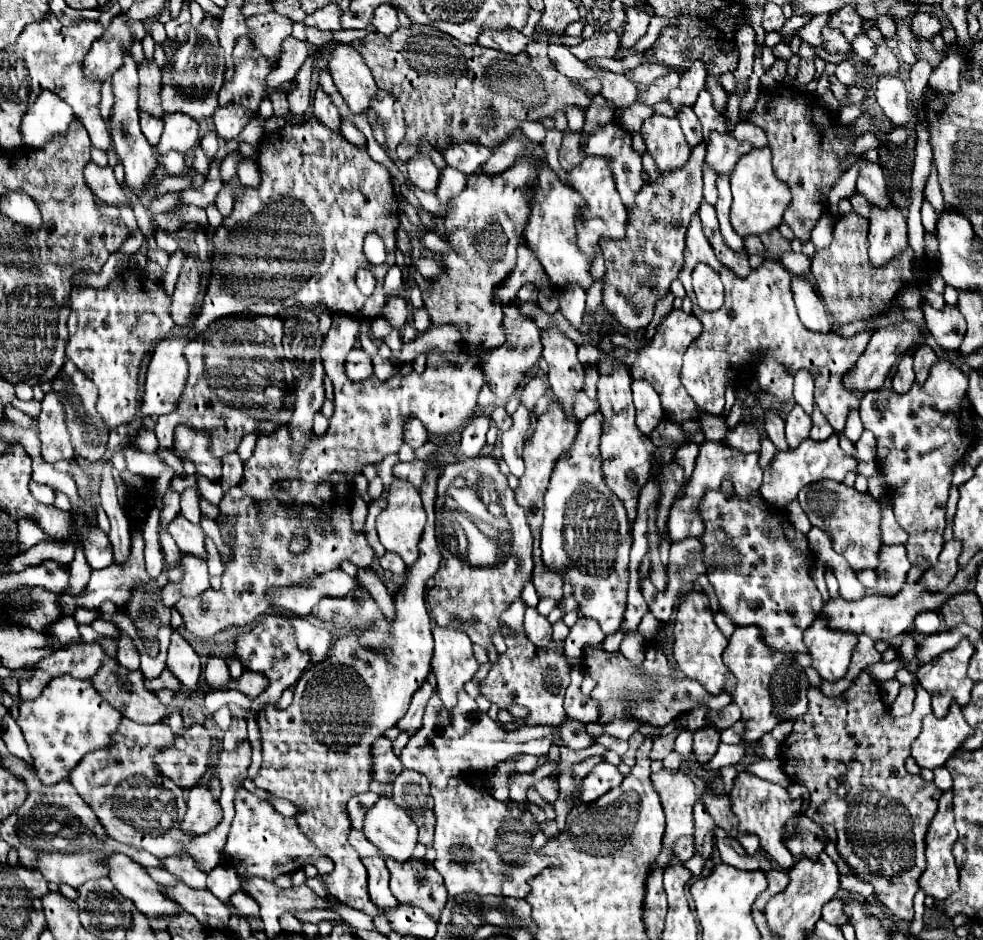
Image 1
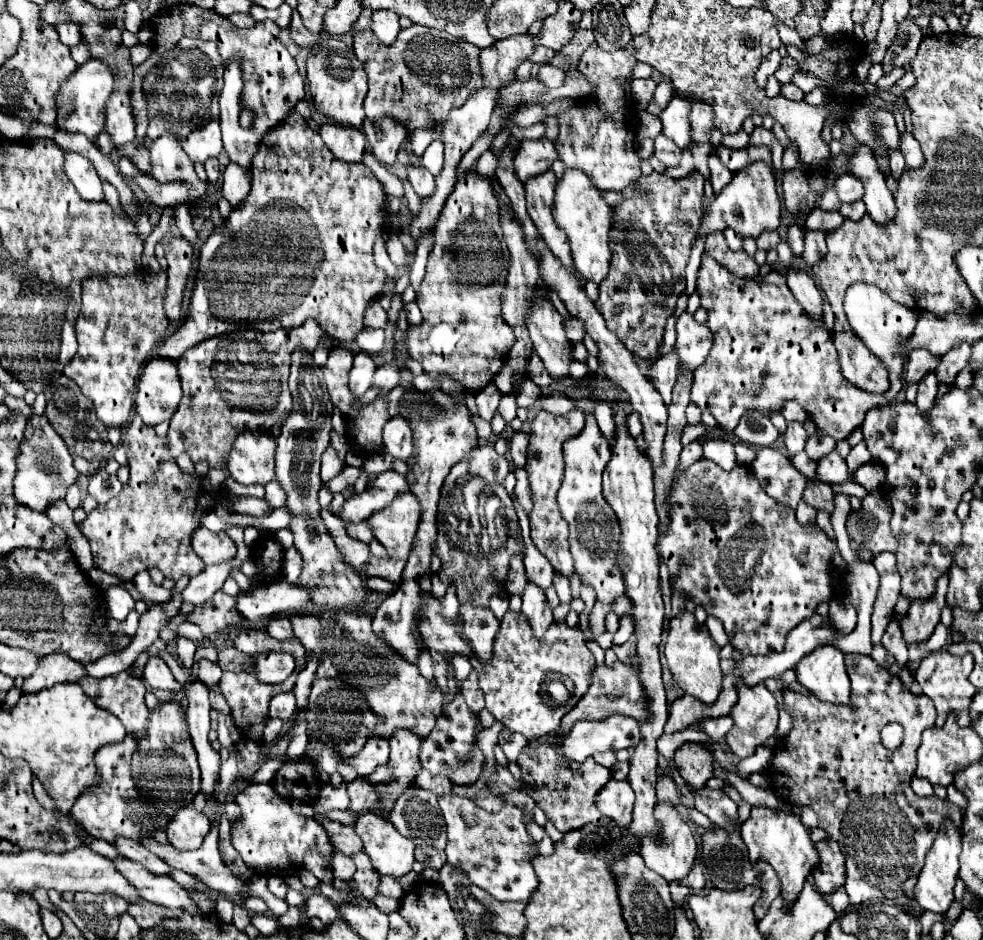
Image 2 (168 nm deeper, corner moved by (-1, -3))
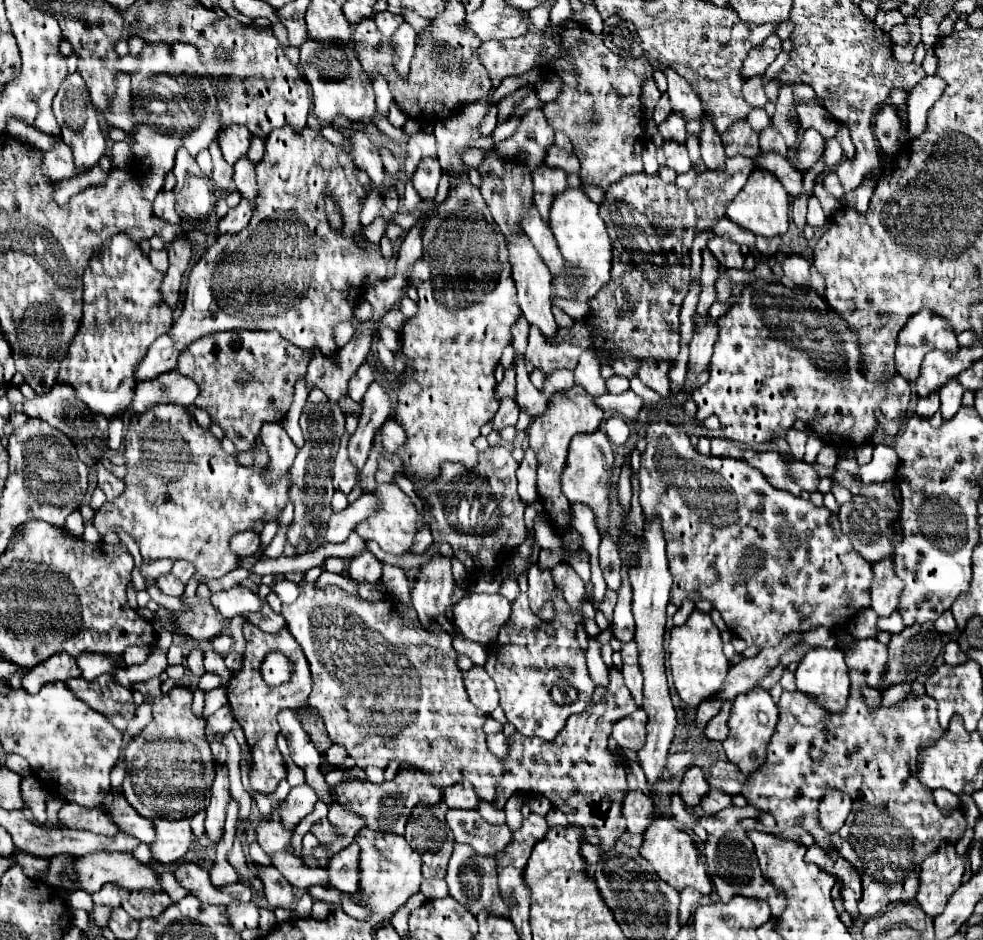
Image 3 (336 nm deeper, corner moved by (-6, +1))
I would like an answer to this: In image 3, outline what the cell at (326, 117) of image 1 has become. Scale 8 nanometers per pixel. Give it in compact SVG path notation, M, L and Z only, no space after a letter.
M362 130L352 132L348 140L352 144L352 160L354 160L354 164L370 176L372 184L382 186L382 182L384 182L384 166L382 166L378 148L370 142L370 138Z

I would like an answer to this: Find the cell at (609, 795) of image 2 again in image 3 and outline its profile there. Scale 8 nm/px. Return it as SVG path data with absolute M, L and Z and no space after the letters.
M638 790L628 792L624 806L622 806L622 814L624 814L624 818L628 822L628 830L632 834L644 834L654 818L654 802L652 802L652 798L644 796Z

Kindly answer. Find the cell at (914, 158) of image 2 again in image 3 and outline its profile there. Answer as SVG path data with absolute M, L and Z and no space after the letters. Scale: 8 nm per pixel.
M926 76L918 84L916 90L910 90L910 96L908 96L908 120L910 120L908 134L910 134L910 140L924 132L928 110L942 96L944 88L946 88L946 82L942 78Z

